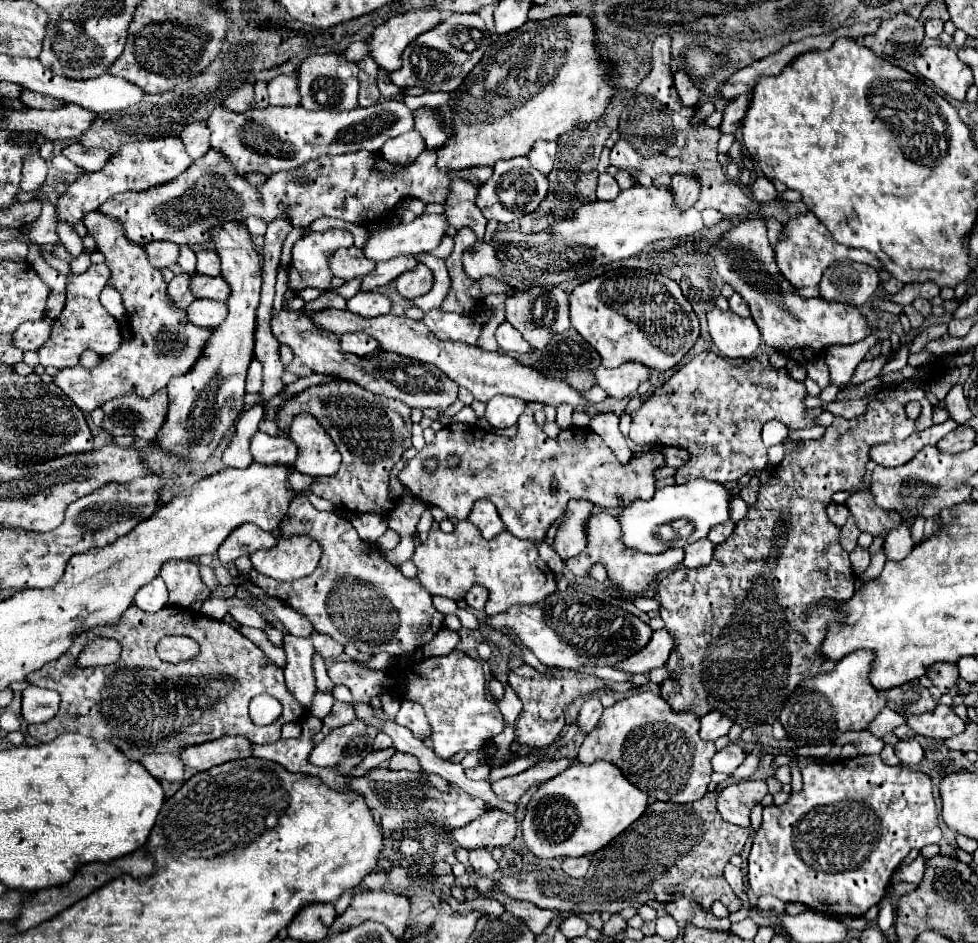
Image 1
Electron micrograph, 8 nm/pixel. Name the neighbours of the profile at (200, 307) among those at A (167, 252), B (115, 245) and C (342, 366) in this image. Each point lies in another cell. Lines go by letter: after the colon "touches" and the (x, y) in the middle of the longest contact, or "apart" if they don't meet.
A: apart
B: touches (196, 324)
C: apart

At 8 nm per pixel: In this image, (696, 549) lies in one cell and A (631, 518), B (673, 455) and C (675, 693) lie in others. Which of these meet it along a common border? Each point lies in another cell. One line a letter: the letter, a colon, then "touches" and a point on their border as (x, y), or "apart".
A: touches (694, 541)
B: apart
C: touches (701, 566)

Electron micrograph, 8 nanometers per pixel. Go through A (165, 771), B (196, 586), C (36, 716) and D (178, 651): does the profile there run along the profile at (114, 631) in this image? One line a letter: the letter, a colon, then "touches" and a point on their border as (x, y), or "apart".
A: touches (159, 752)
B: touches (180, 606)
C: touches (58, 707)
D: touches (177, 662)

